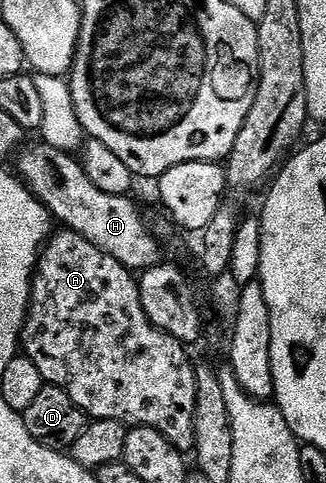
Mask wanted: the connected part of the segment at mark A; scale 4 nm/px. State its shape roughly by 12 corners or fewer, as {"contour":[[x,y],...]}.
{"contour":[[42,245],[20,348],[95,420],[193,449],[195,361],[135,273]]}

